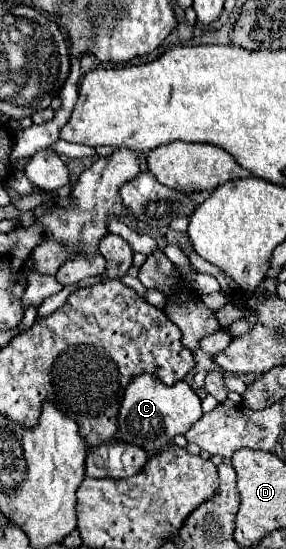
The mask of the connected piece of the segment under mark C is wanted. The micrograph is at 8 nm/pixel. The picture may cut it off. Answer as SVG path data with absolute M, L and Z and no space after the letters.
M141 373L129 383L129 387L125 391L121 411L119 411L117 437L125 443L133 443L133 445L141 447L147 455L153 455L153 453L159 453L161 449L165 449L173 441L175 435L187 433L201 415L203 415L201 399L185 381L179 381L171 387L167 387L155 375Z

